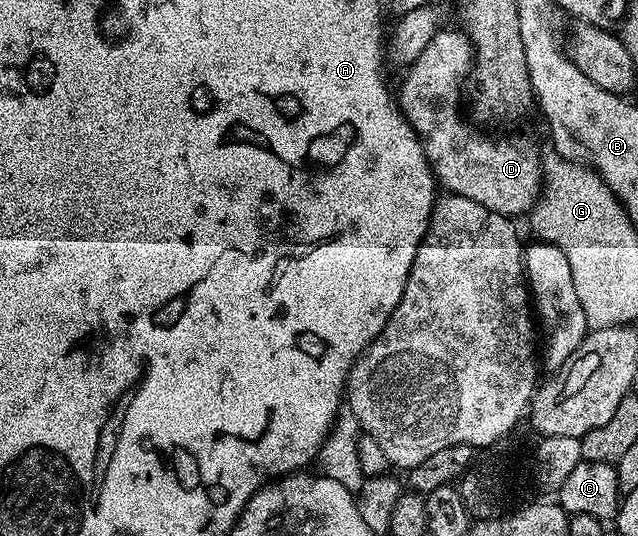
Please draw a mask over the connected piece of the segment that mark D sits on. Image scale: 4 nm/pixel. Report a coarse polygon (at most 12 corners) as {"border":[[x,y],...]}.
{"border":[[440,28],[397,85],[448,194],[512,219],[543,192],[527,141],[463,122],[472,43]]}

